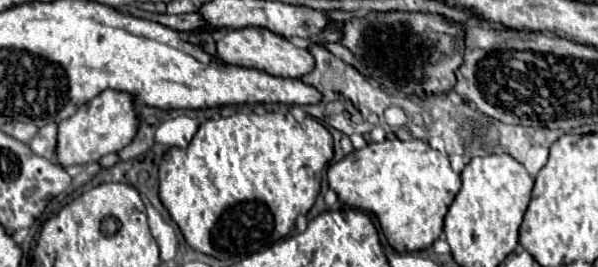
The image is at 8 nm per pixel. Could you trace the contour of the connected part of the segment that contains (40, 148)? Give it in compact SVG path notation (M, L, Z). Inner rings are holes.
M48 124L48 126L40 128L28 146L36 156L52 160L54 158L54 146L56 146L56 124Z

